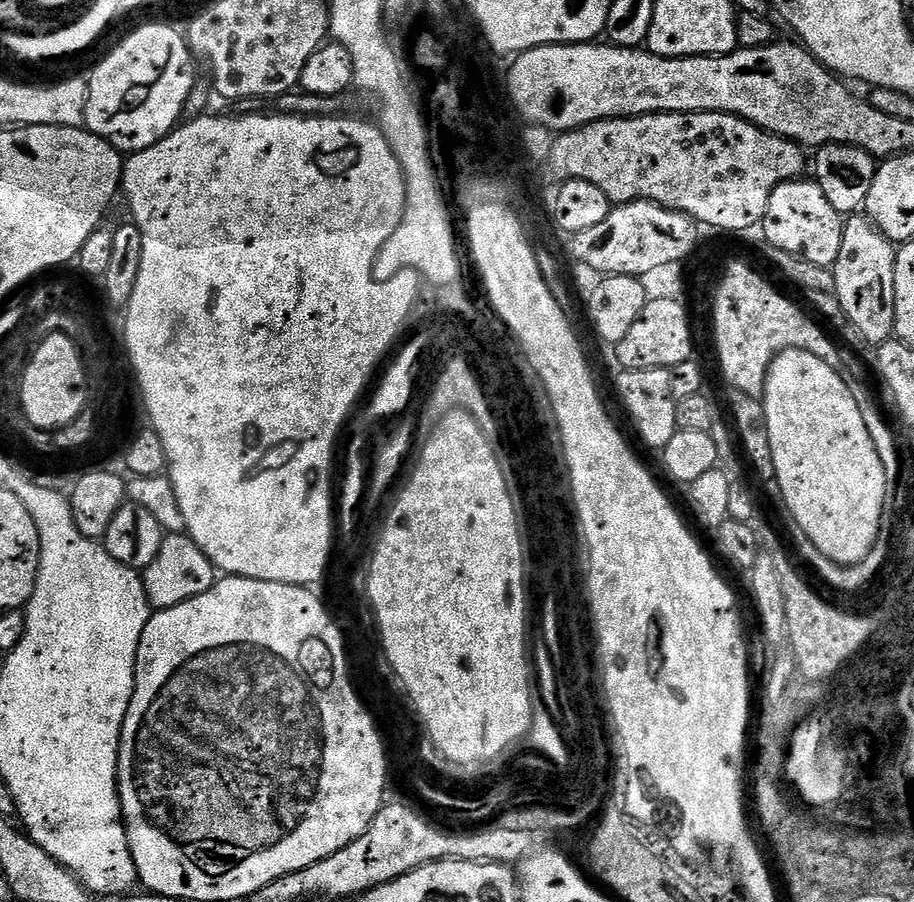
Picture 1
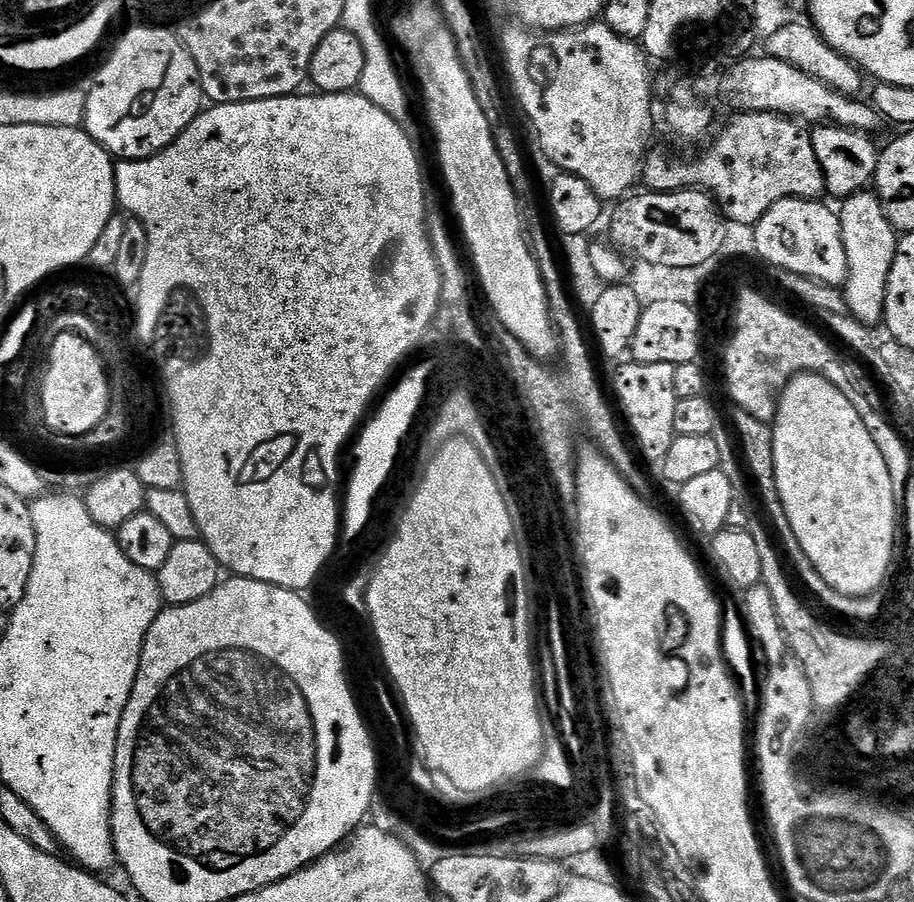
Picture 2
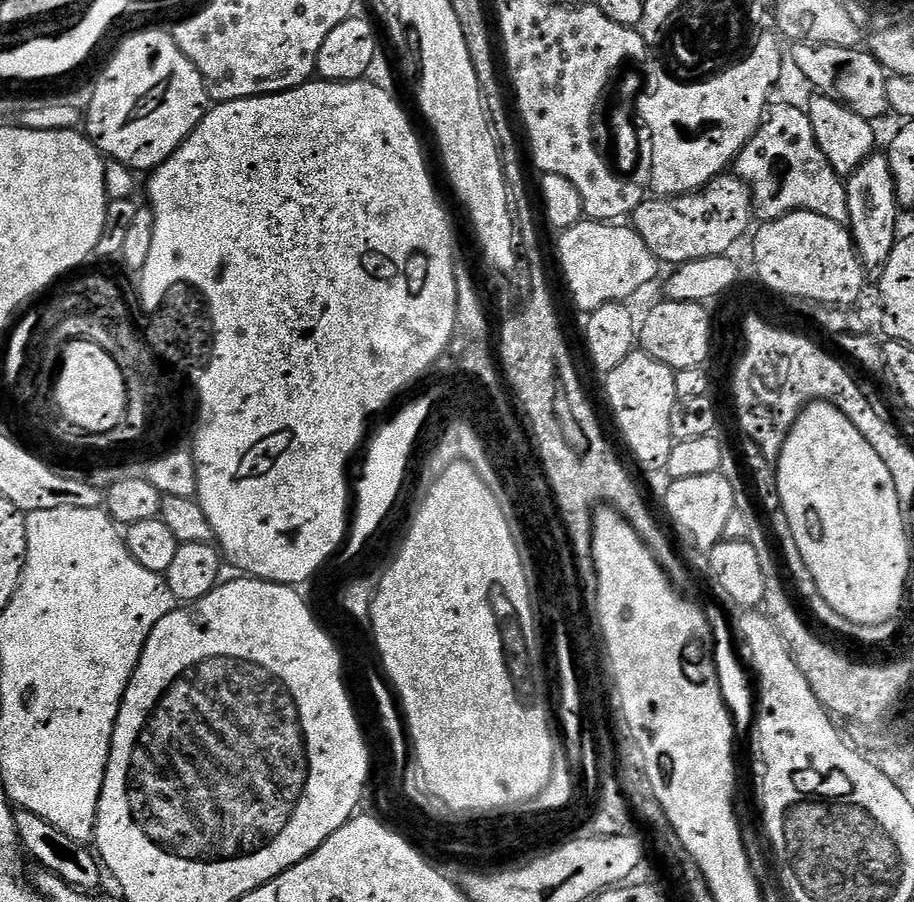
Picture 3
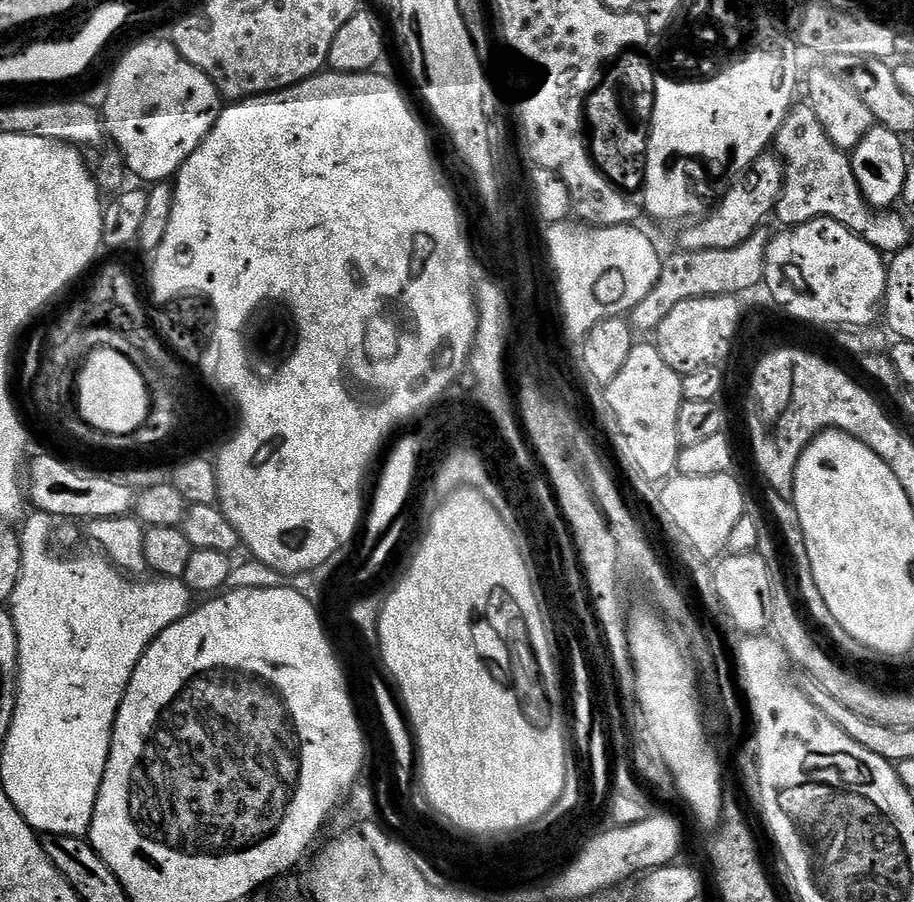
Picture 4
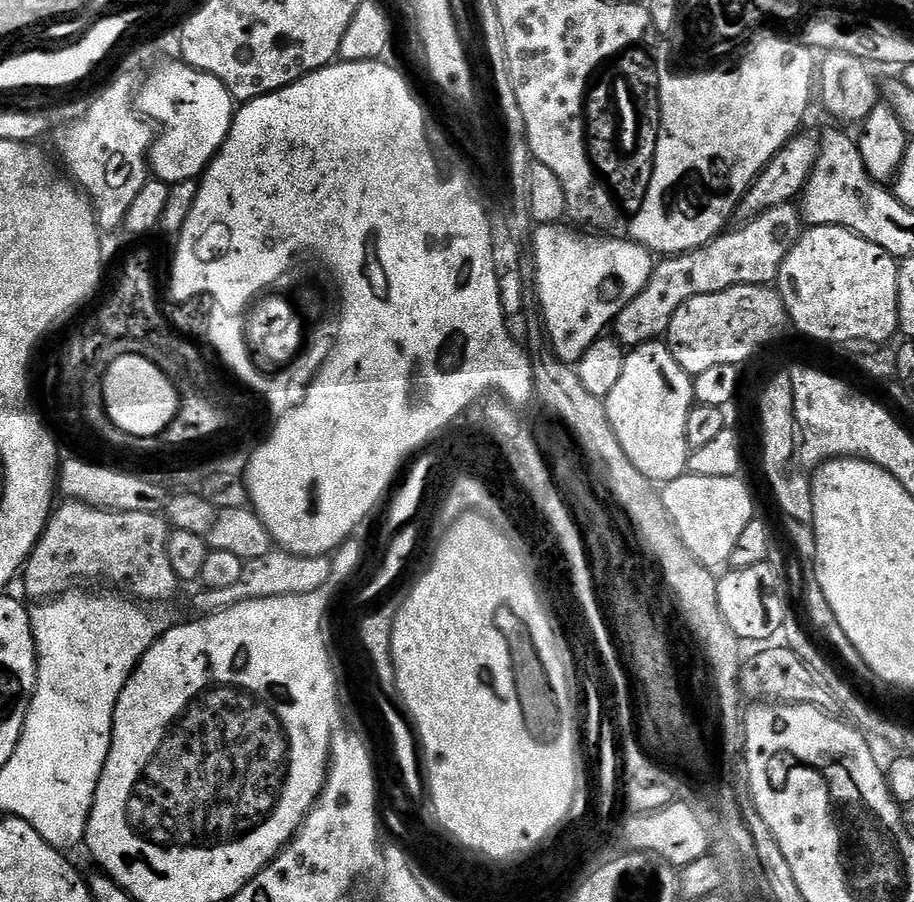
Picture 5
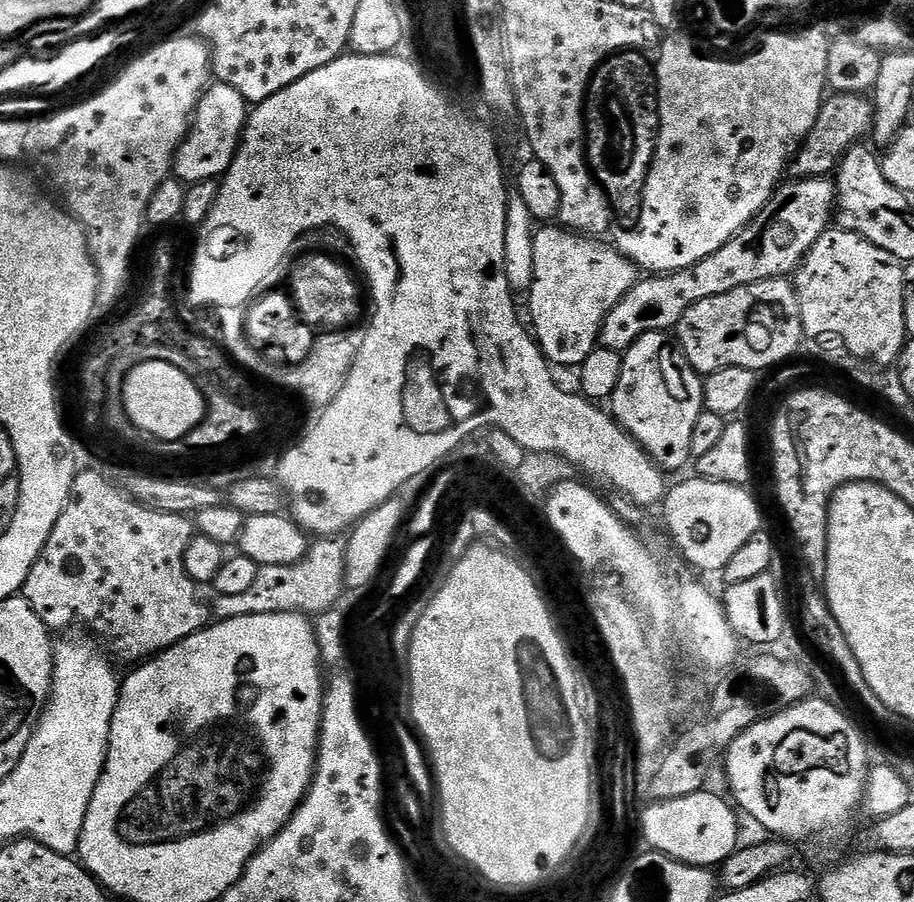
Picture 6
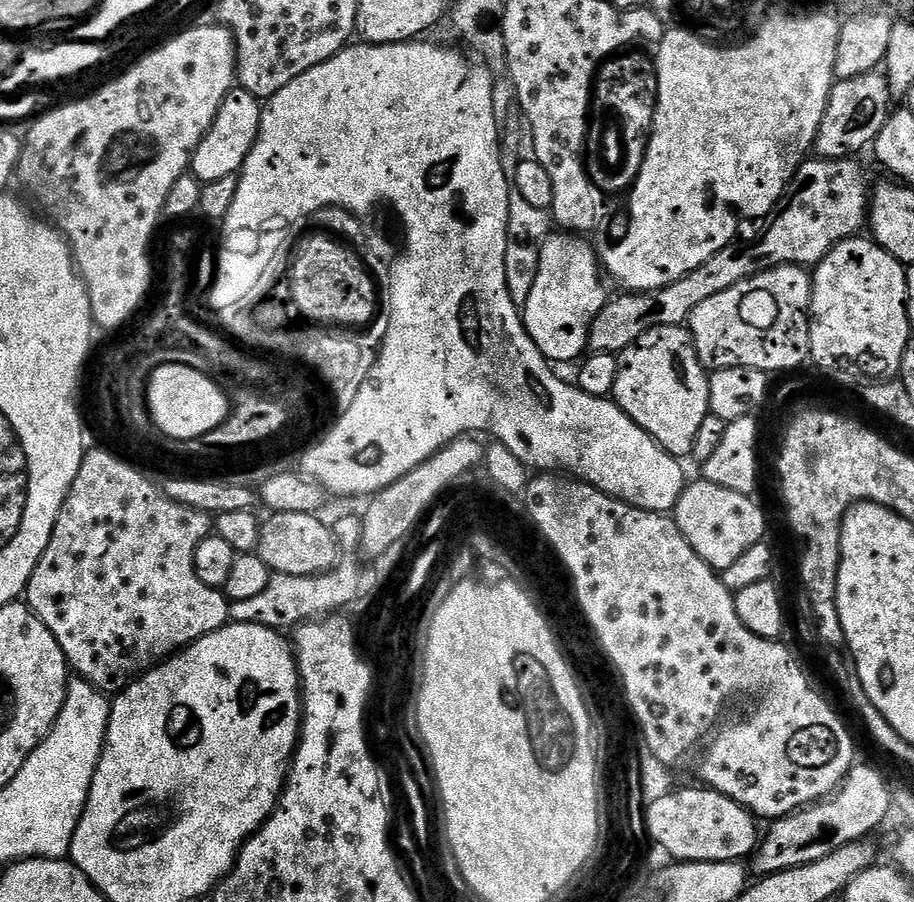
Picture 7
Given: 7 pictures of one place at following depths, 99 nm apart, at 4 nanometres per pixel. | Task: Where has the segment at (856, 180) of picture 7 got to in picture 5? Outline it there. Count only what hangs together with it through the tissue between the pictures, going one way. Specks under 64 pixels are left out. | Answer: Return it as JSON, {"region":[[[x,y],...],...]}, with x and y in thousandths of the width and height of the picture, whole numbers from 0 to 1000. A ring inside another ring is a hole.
{"region":[[[870,225],[856,226],[829,237],[824,244],[815,244],[809,249],[806,257],[793,256],[782,262],[768,275],[760,275],[754,279],[747,279],[744,284],[733,284],[723,287],[714,296],[709,316],[689,334],[689,336],[675,348],[672,356],[672,376],[678,380],[684,388],[697,386],[699,381],[706,381],[709,377],[725,374],[733,361],[733,353],[746,335],[755,335],[755,330],[768,326],[786,326],[795,319],[803,317],[840,317],[846,314],[860,286],[860,282],[873,268],[877,256],[877,241],[874,229]]]}

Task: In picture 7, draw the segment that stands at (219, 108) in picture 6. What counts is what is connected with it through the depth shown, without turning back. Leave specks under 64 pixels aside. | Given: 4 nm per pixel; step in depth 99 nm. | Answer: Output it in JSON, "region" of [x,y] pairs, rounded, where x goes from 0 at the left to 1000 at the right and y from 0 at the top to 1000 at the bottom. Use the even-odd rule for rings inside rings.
{"region":[[[261,95],[255,96],[234,131],[232,143],[223,150],[219,161],[210,170],[209,194],[216,195],[222,205],[239,202],[239,197],[259,194],[280,160],[286,123],[286,112],[278,104]]]}

